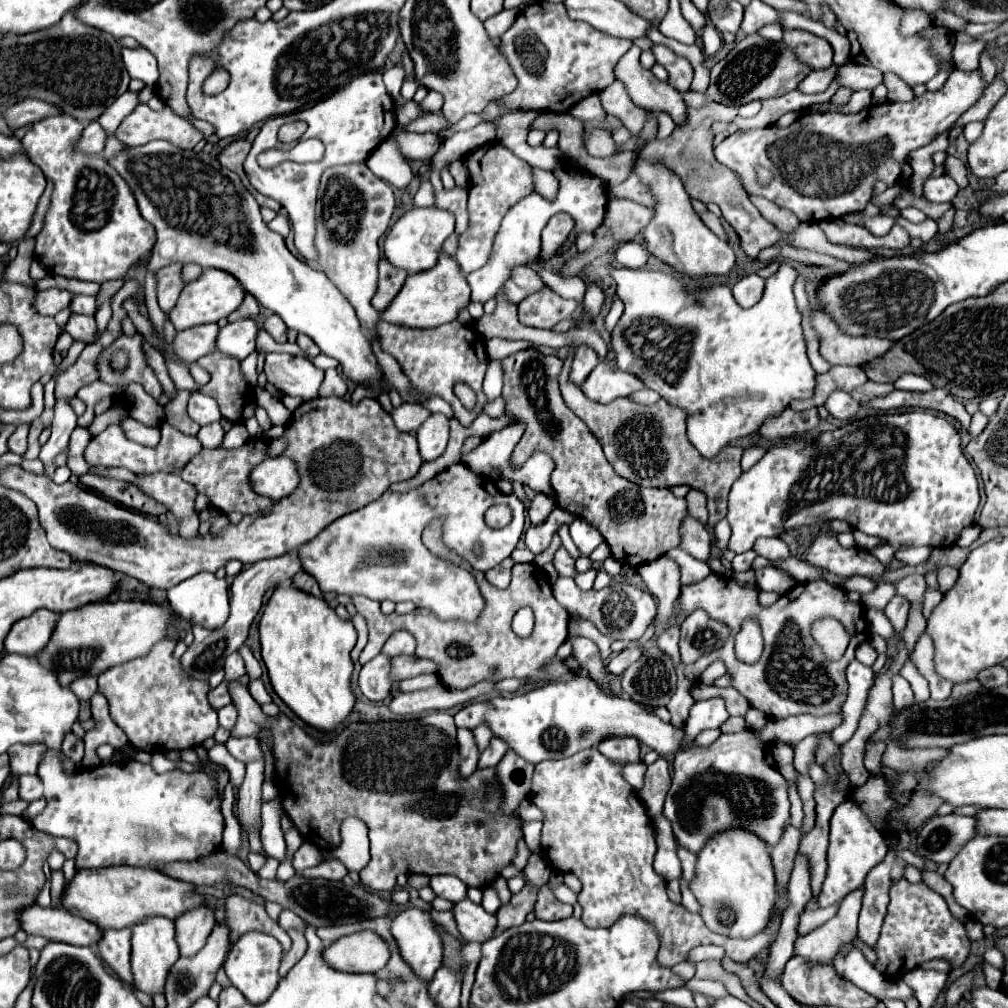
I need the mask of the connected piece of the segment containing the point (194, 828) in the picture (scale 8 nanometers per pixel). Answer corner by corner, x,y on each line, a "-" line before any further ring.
47,748
41,764
39,764
39,772
37,776
43,780
45,784
45,800
47,800
47,806
45,810
31,822
35,830
41,830
41,832
47,832
47,834
53,834
53,836
63,836
63,838
73,838
79,846
79,852
75,856
75,866
77,870
83,870
83,868
107,868
107,866
115,866
115,864
127,864
127,866
139,866
139,868
153,868
153,864
157,866
165,866
169,862
191,862
191,860
197,860
197,858
203,858
203,856
209,856
211,852
217,852
221,848
221,842
223,842
223,828
225,828
225,822
223,822
223,814
221,814
221,796
219,796
219,790
217,790
217,780
213,780
209,774
205,772
181,772
181,770
173,770
173,772
165,772
165,774
157,774
149,764
143,764
143,762
127,762
125,766
123,764
99,764
97,768
83,768
81,772
67,772
65,766
63,766
63,760
59,756
59,752

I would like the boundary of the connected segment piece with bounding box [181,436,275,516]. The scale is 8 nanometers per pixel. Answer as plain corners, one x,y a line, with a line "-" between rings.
263,436
251,438
241,448
235,448
235,450
225,450
225,448
207,450
207,448
203,448
191,460
191,464
187,464
183,468
181,478
185,482
193,484
199,494
205,494
209,498
211,506
215,506
217,510
221,510
225,514
239,512
239,514
247,516
247,514
255,514
255,512
261,512
261,510
269,510
269,508
273,508
275,502
267,496
261,496
261,494
253,492
253,488
249,484
251,470
267,458
267,450
269,450
269,442
263,440

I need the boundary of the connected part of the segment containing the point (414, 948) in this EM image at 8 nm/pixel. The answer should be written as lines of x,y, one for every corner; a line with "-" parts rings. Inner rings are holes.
405,908
393,918
391,934
399,944
403,960
419,978
429,982
443,960
443,942
433,928
431,914
419,908

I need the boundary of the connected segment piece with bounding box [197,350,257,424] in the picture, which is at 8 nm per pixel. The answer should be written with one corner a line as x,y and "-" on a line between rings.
217,350
199,358
197,362
211,374
211,380
201,388
201,392
219,402
223,418
241,424
255,416
255,394
251,396
251,388
241,374
239,360

